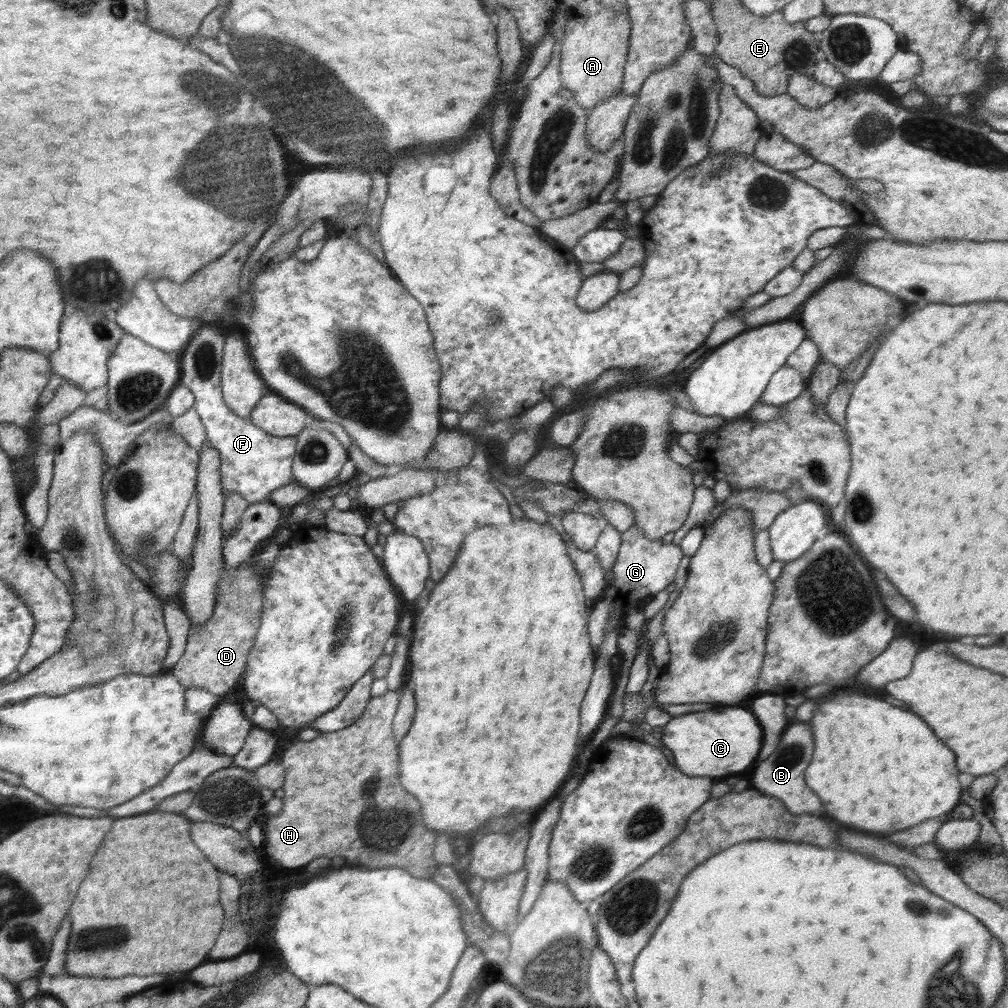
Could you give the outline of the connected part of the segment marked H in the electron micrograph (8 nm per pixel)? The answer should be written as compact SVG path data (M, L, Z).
M400 690L372 697L364 712L350 726L336 732L320 733L308 742L298 740L284 752L282 765L286 770L286 782L281 798L284 808L279 815L269 817L266 827L262 828L264 850L278 866L302 868L320 856L342 856L350 866L398 867L423 879L430 879L438 870L440 863L436 862L433 852L440 834L424 828L420 804L398 784L398 744L393 720L400 697Z

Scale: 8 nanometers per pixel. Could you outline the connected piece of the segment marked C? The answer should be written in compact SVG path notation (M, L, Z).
M724 708L722 712L694 712L672 717L662 727L661 741L672 750L680 772L688 776L730 776L748 768L760 752L762 728L753 712L744 708Z

